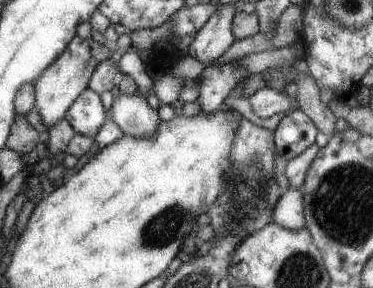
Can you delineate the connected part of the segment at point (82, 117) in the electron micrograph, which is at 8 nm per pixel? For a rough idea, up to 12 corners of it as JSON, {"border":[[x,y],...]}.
{"border":[[86,89],[64,119],[93,138],[104,119],[100,97]]}

